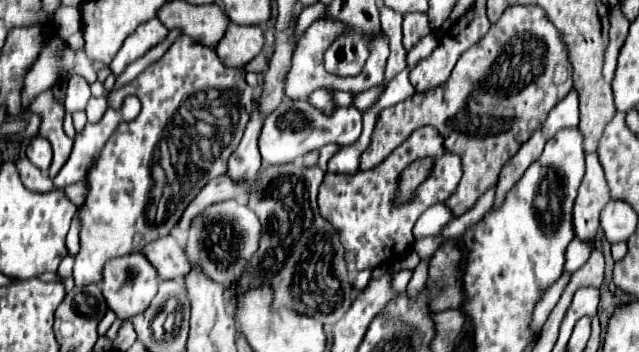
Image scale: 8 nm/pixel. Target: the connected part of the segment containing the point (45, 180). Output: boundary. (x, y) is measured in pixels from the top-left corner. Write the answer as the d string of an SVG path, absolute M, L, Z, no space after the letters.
M20 157L16 161L18 173L20 173L20 181L30 189L30 191L38 191L38 193L46 193L52 189L52 179L42 173L40 169L36 169L26 157Z

